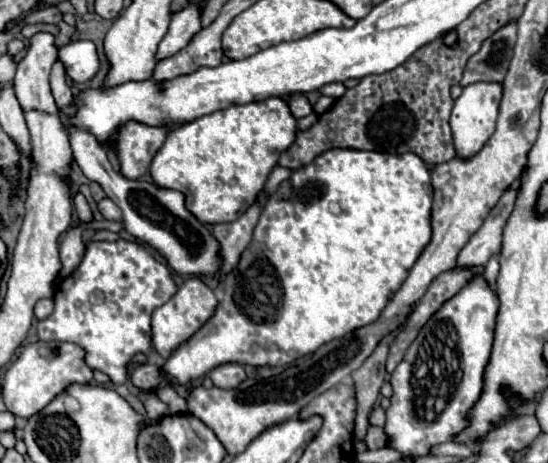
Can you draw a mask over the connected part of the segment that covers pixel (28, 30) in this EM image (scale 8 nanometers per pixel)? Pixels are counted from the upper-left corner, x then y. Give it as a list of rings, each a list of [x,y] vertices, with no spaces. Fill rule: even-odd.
[[[25,24],[21,28],[21,34],[23,34],[23,38],[31,38],[35,32],[41,32],[41,30],[53,30],[53,32],[57,32],[57,26],[55,24]]]

